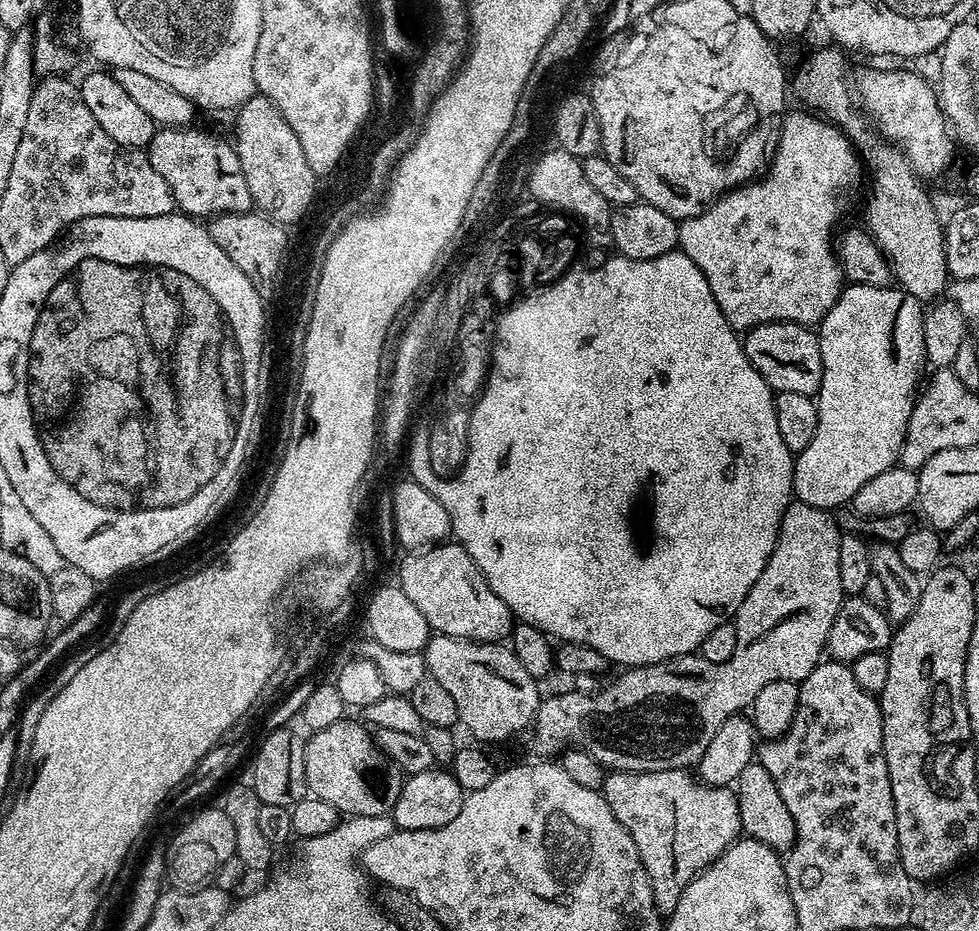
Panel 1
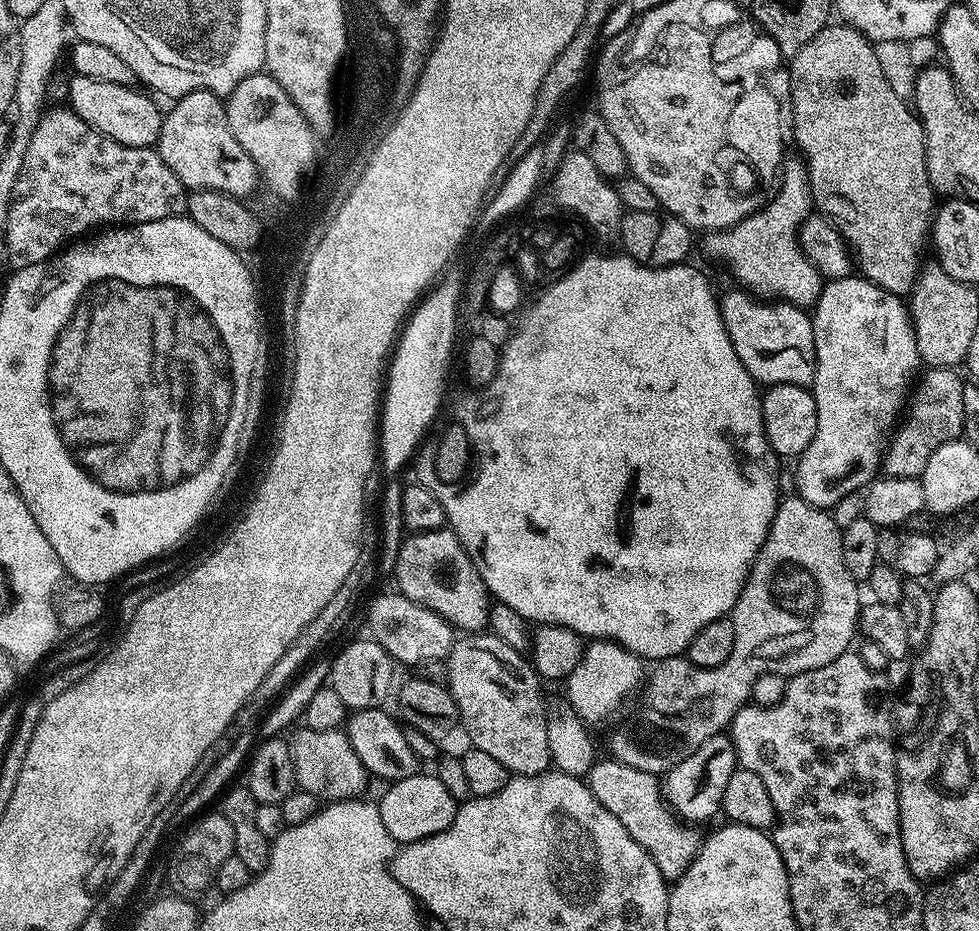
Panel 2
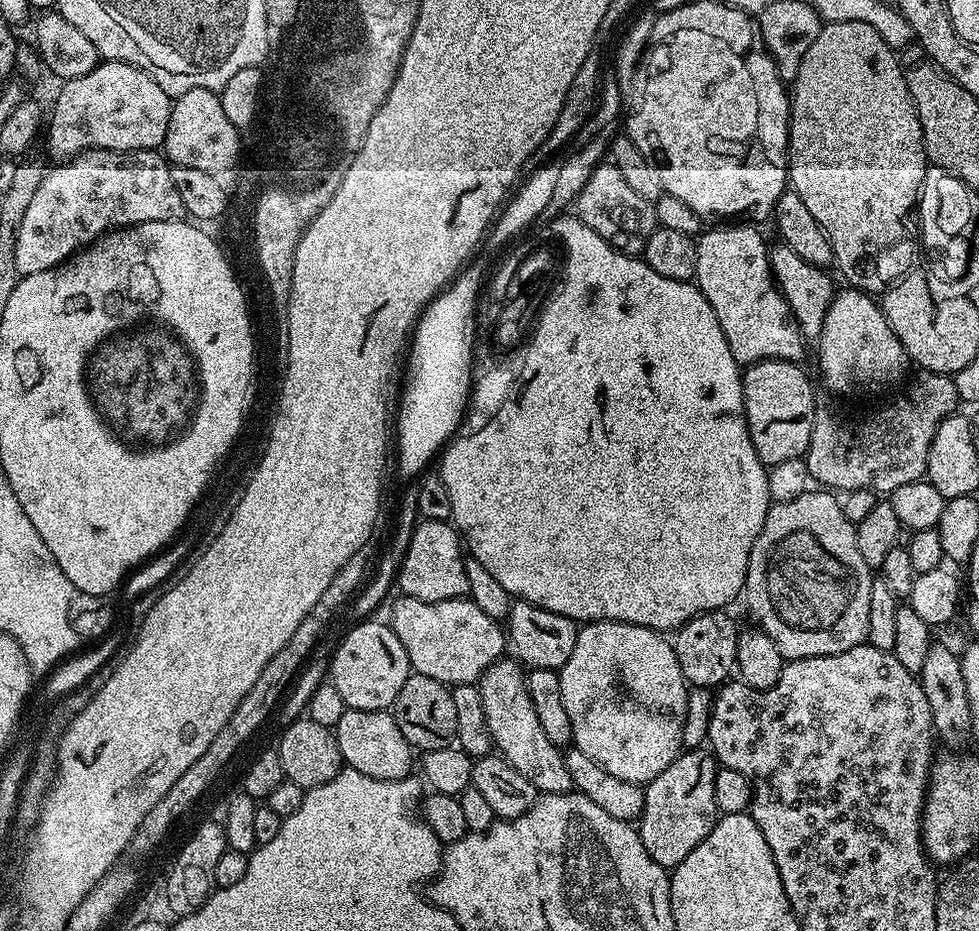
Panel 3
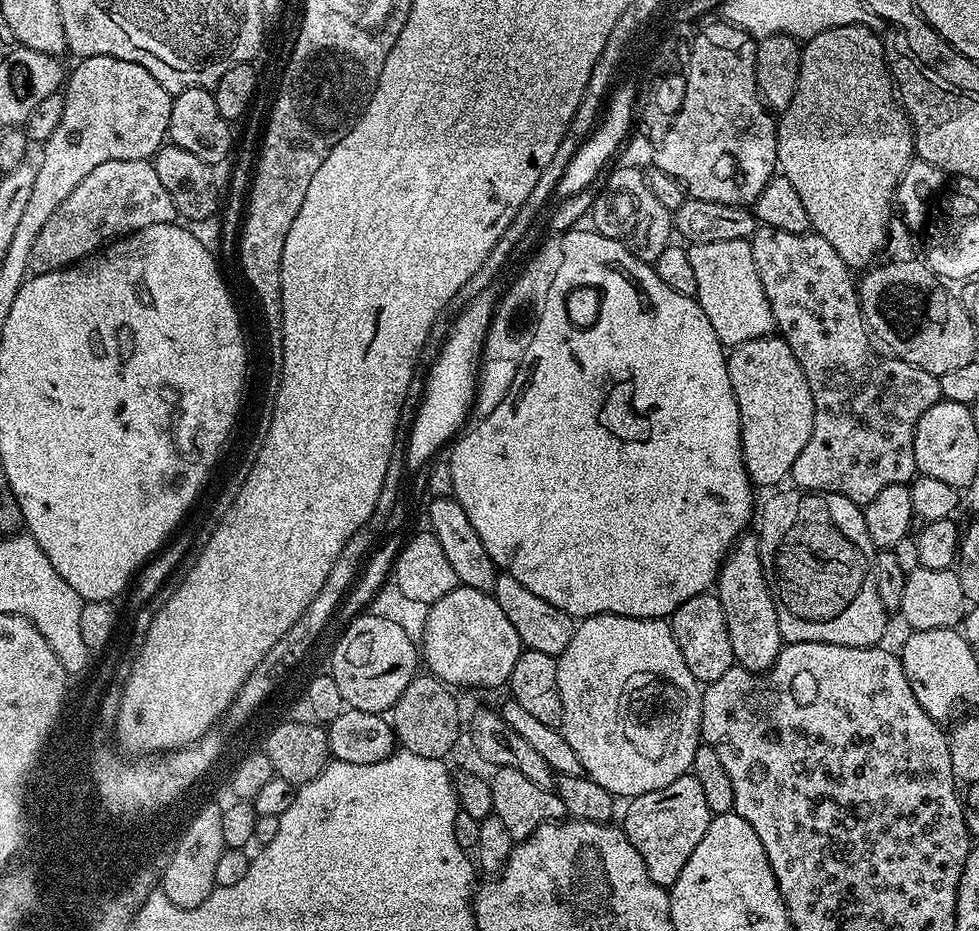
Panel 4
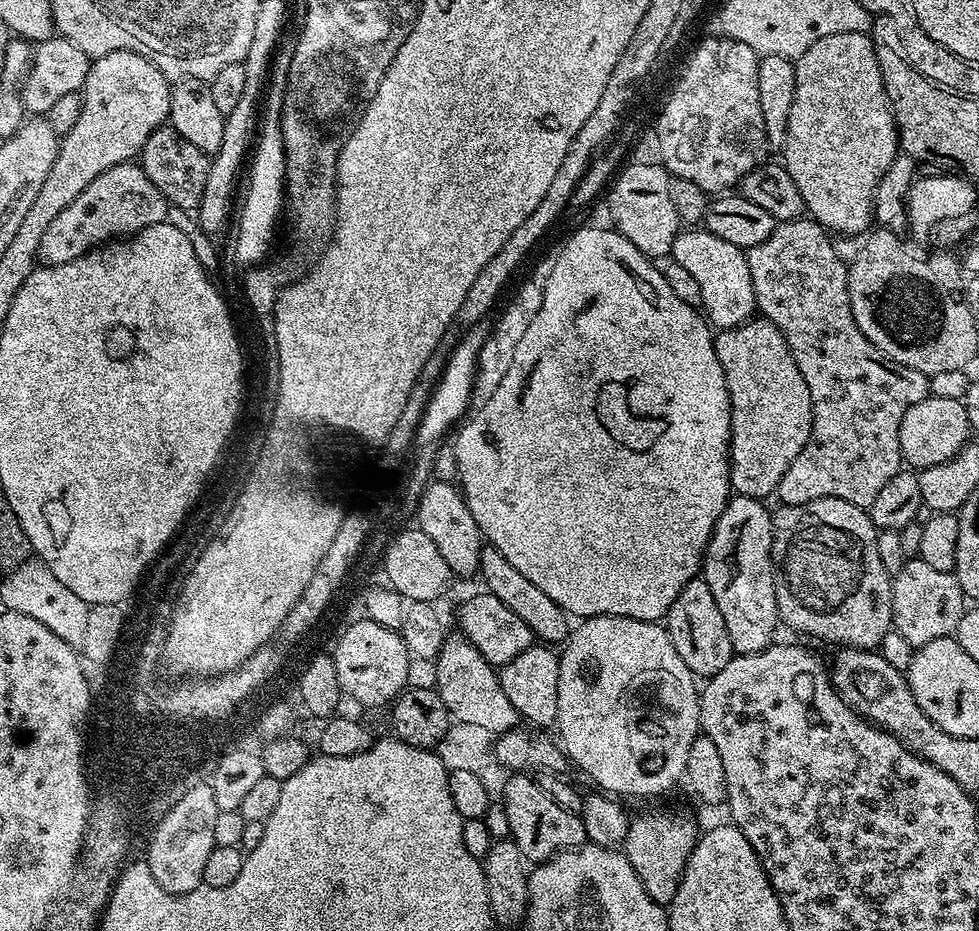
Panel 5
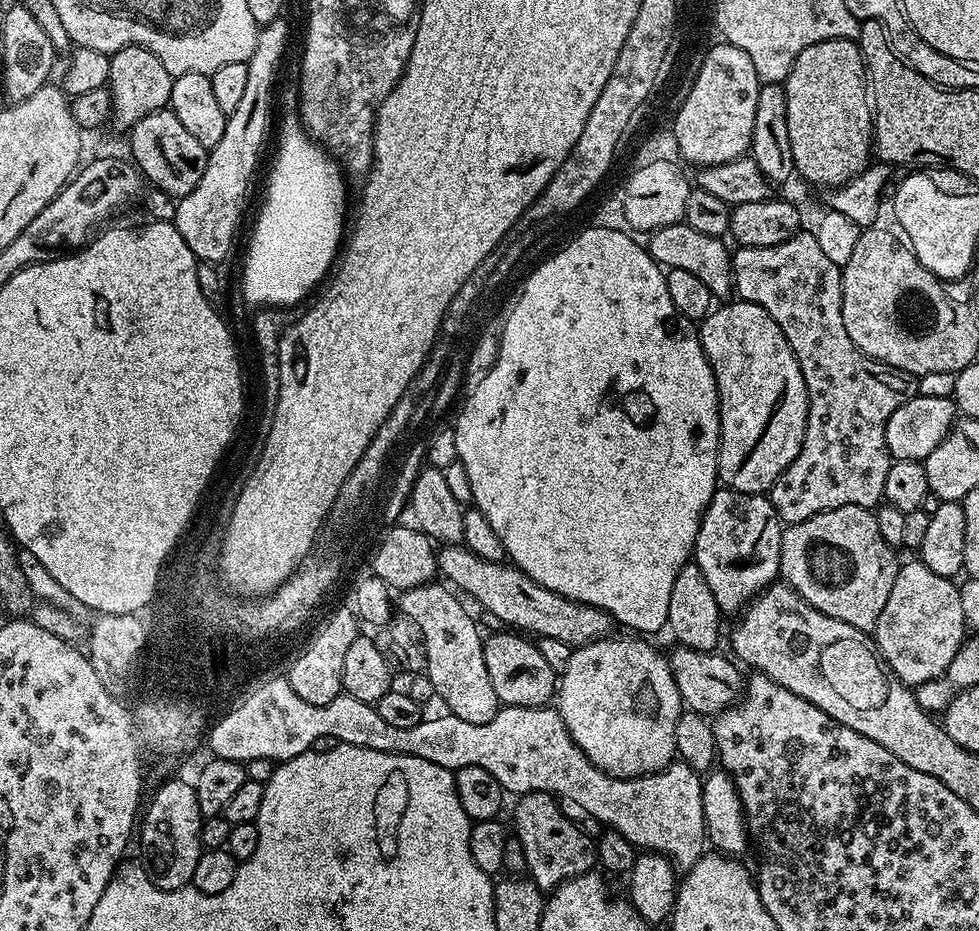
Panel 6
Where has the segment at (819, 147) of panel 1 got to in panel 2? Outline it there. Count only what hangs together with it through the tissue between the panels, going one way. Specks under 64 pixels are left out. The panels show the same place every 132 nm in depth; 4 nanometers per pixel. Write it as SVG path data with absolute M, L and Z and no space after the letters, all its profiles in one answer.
M795 159L783 161L782 179L770 203L733 228L721 231L715 240L717 239L717 250L730 264L733 274L745 284L741 284L745 289L764 298L775 298L785 304L795 304L798 308L807 309L815 305L816 299L820 297L822 277L804 257L800 244L796 241L800 223L810 214L810 193L808 169L803 159Z

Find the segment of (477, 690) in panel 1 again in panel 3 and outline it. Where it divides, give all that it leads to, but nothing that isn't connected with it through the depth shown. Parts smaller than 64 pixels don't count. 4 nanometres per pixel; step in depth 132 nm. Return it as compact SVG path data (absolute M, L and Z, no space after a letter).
M501 658L480 677L478 687L491 743L539 793L548 795L571 791L574 785L565 768L564 755L556 744L550 742L538 721L533 700L526 690L525 675L517 661Z

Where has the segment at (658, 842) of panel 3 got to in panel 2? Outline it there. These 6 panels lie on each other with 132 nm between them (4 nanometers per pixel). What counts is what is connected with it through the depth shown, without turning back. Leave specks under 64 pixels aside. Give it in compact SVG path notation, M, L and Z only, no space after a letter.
M721 734L702 742L690 758L678 762L663 777L662 795L667 807L681 821L684 820L708 820L712 815L720 812L722 794L726 790L726 782L730 782L730 774L736 772L736 751L732 745L731 735Z

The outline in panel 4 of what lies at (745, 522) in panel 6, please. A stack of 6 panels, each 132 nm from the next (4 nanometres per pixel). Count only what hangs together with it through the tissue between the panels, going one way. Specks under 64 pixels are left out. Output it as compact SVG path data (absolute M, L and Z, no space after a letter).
M756 534L748 535L740 535L725 556L723 564L720 565L720 572L716 576L714 591L722 602L722 614L726 614L726 630L730 630L730 646L734 650L736 664L751 672L766 672L774 666L782 641L778 630L778 614L774 610L774 602L760 561L760 537Z

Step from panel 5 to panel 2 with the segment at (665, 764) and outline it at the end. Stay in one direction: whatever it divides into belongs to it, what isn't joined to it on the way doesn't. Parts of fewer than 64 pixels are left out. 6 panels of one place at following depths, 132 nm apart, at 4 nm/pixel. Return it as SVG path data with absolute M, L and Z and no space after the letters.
M592 640L585 647L582 662L578 662L578 666L574 666L574 670L568 675L566 695L585 724L595 726L607 716L614 715L645 676L646 664L639 656L635 656L615 640Z

